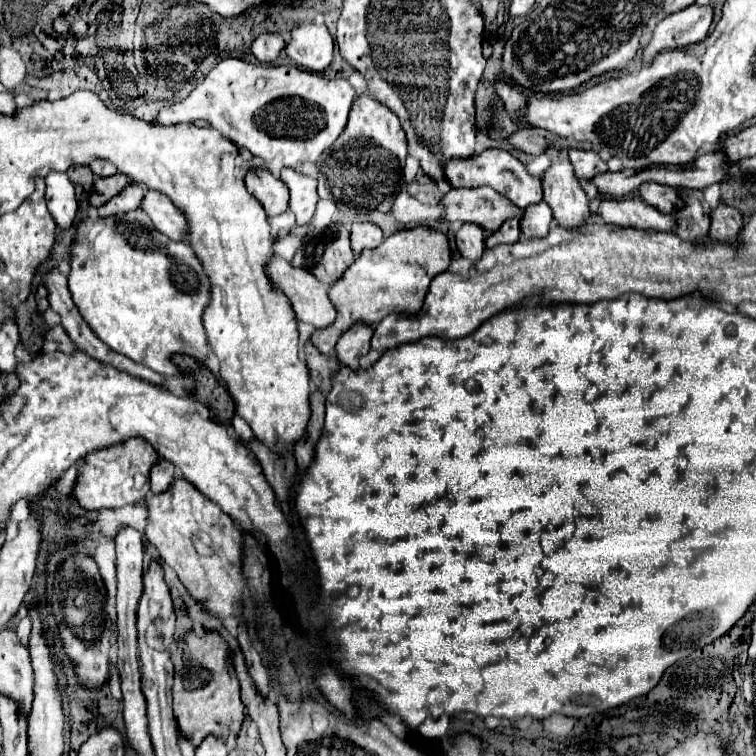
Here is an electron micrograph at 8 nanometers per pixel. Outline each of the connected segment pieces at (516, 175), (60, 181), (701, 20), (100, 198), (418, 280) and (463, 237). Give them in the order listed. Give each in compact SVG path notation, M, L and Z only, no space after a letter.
M487 149L479 155L473 155L471 159L451 159L451 163L447 163L447 181L451 183L451 187L483 187L489 185L493 187L497 193L505 195L515 207L525 209L533 203L539 203L541 197L541 177L533 177L525 171L525 165L515 159L509 151L503 149Z
M51 173L45 177L45 181L47 181L45 199L55 223L61 229L71 229L79 209L73 183L67 179L67 173Z
M691 5L683 11L677 11L675 15L667 15L655 27L647 47L643 47L643 65L651 65L655 55L661 53L663 49L675 49L699 43L707 35L711 21L713 21L713 9L709 5L705 7Z
M117 173L113 177L107 177L107 179L97 179L95 181L95 191L91 193L89 197L89 203L93 207L101 207L103 203L107 203L111 197L119 195L127 185L131 185L133 179L123 175L123 173Z
M429 227L399 231L387 237L379 247L363 251L345 271L345 275L329 287L329 299L335 305L337 319L323 329L315 329L311 335L311 343L323 355L329 355L337 339L341 337L335 347L335 355L343 367L357 371L359 357L369 353L369 341L373 335L371 325L379 323L389 313L417 313L427 295L431 277L445 271L449 267L449 261L451 251L447 237L441 231Z
M461 225L459 231L455 233L455 245L465 259L477 261L485 251L485 233L481 227Z

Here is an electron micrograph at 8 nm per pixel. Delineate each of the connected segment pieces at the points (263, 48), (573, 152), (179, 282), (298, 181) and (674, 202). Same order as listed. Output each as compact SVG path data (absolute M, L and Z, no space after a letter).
M265 33L265 35L259 35L255 41L253 41L253 55L259 59L259 61L265 61L265 63L271 63L279 57L279 53L285 49L285 39L279 35L279 33Z
M569 149L569 159L575 167L575 177L579 181L593 179L599 173L607 171L607 163L599 157L595 151L581 151L581 149Z
M135 211L131 213L127 219L125 215L115 215L115 217L107 217L107 219L97 219L97 221L81 221L77 227L77 243L71 247L71 275L69 275L69 289L73 295L75 305L81 311L81 317L89 323L89 327L93 329L93 333L105 343L109 345L113 351L133 359L135 363L141 363L161 375L181 375L185 371L181 371L175 363L173 363L173 355L187 355L193 357L197 363L207 365L207 335L205 335L205 327L203 327L203 311L211 299L211 285L209 285L209 277L201 265L201 261L197 259L197 255L193 253L189 243L179 243L173 239L167 239L163 233L159 233L151 219L143 213L143 211Z
M291 167L281 171L281 181L287 185L291 201L289 209L295 213L299 225L307 225L315 213L319 195L317 195L317 181L305 175L299 175Z
M643 183L639 187L639 193L645 203L653 205L655 209L667 215L673 215L683 207L683 199L679 199L679 193L675 187L667 187L659 183Z

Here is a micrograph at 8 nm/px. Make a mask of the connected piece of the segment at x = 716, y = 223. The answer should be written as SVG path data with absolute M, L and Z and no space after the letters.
M719 203L713 211L711 211L711 229L709 229L709 235L713 239L719 239L719 241L733 241L737 237L737 233L741 231L743 227L743 217L739 213L739 209L727 205L727 203Z

